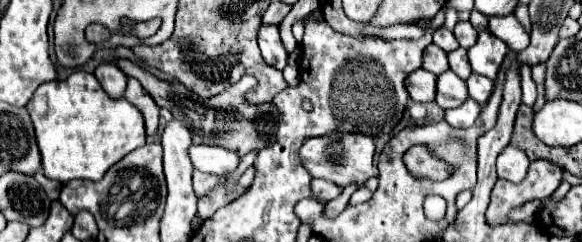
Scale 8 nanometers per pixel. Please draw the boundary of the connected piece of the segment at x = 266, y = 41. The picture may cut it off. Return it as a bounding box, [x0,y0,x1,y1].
[258,25,288,70]

